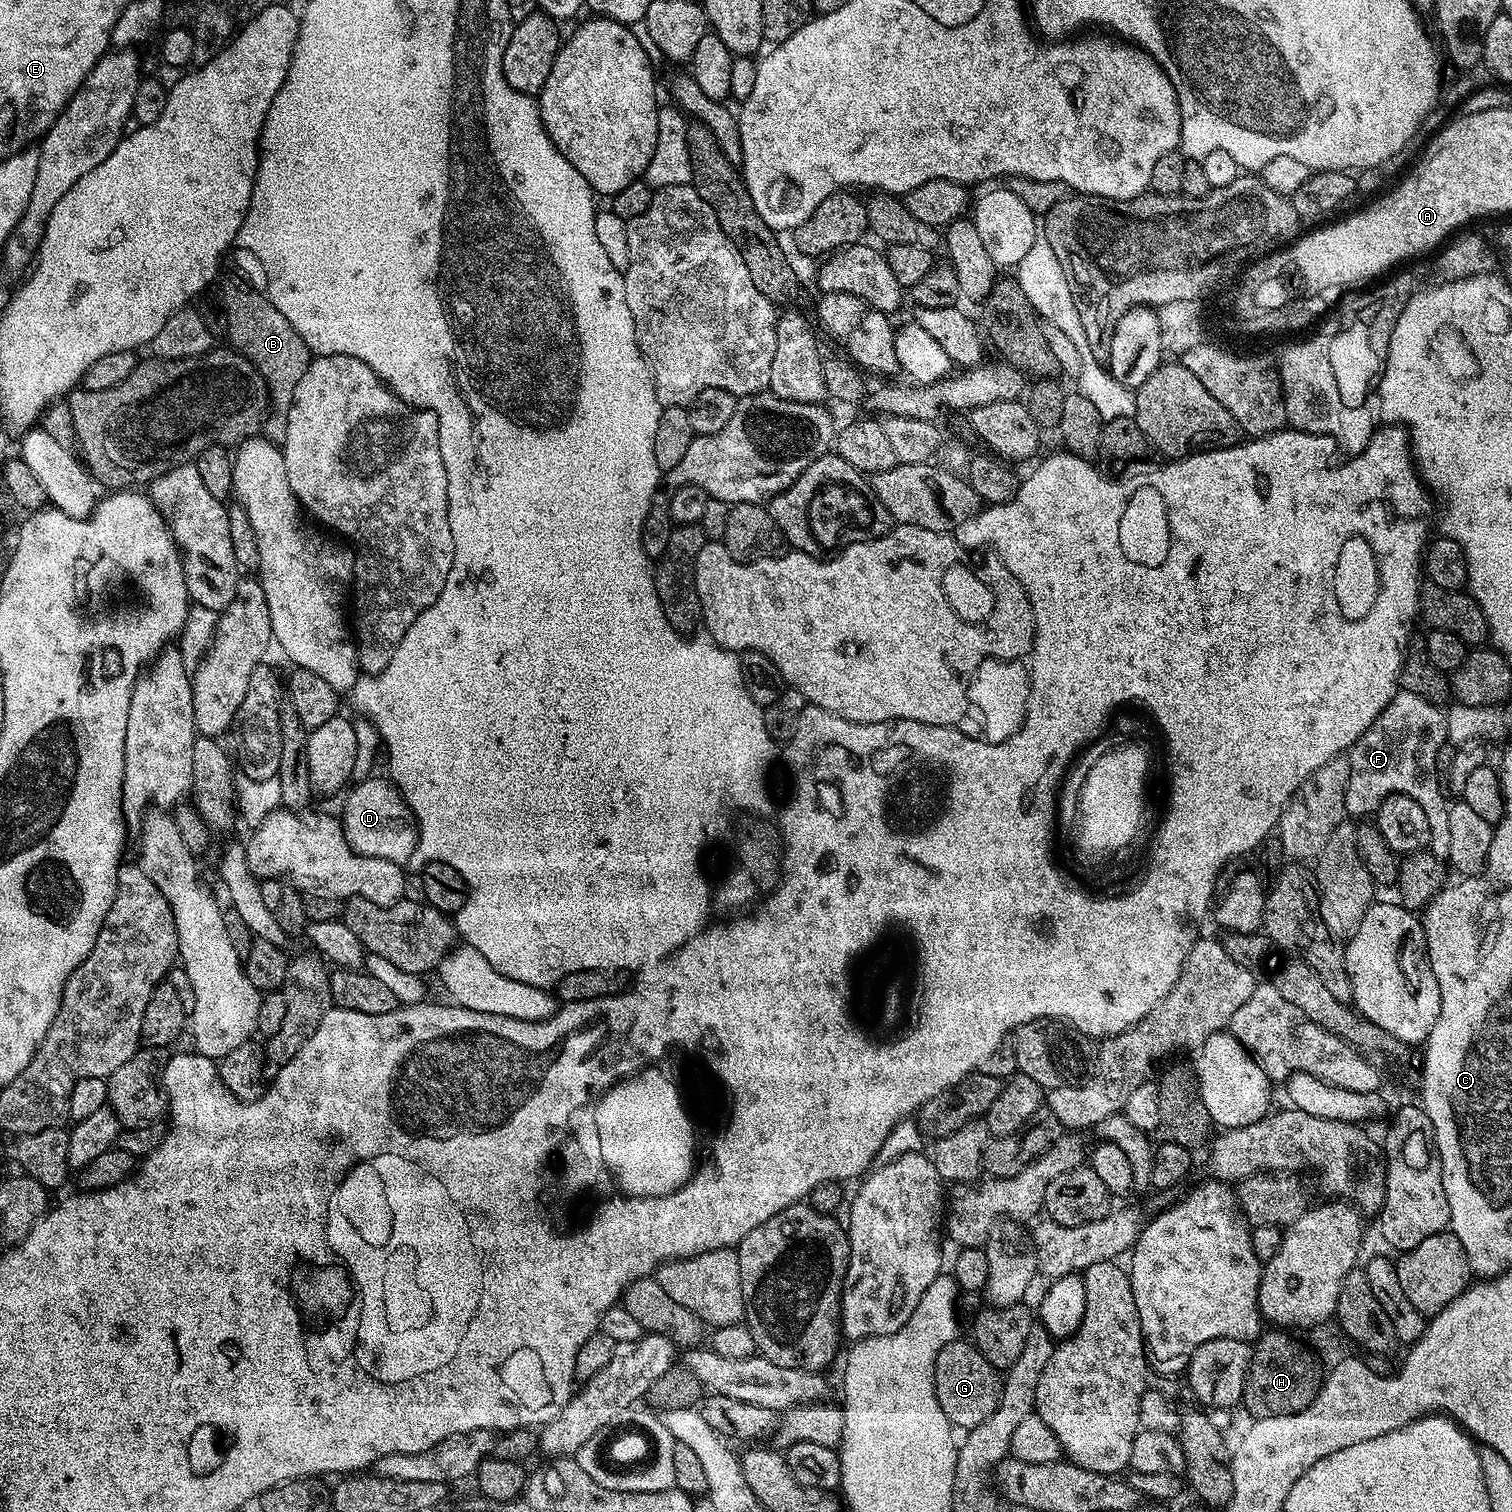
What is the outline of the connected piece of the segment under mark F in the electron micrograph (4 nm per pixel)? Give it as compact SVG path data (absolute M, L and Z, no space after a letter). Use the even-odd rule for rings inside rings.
M1397 691L1391 702L1387 704L1386 710L1363 732L1358 742L1349 749L1350 779L1346 788L1345 813L1349 817L1360 816L1352 818L1368 818L1375 815L1387 797L1396 792L1406 793L1408 797L1414 798L1414 802L1418 802L1426 813L1427 822L1431 828L1431 842L1428 850L1435 857L1445 861L1450 852L1450 804L1449 801L1444 800L1443 787L1437 780L1436 760L1438 750L1445 747L1447 740L1447 713L1439 705L1419 698L1416 694L1410 694L1409 691Z

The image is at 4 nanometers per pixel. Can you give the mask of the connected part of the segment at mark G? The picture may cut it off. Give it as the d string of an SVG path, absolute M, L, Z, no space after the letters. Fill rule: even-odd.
M957 1338L938 1350L938 1358L934 1362L936 1397L938 1406L942 1406L942 1414L946 1414L953 1429L967 1430L986 1422L1000 1404L1001 1383L997 1369L986 1362L975 1343L968 1341L967 1344L963 1338Z

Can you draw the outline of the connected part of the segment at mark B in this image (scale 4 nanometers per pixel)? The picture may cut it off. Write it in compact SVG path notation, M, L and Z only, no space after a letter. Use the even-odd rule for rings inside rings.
M225 263L218 276L220 284L220 300L222 311L228 323L227 343L241 352L262 374L268 387L268 398L271 411L264 417L262 432L273 442L282 442L286 438L286 409L292 404L294 390L298 382L302 382L302 374L306 374L308 365L314 356L309 352L306 342L298 338L298 330L278 314L263 291L260 292L248 281L248 276L240 268Z

